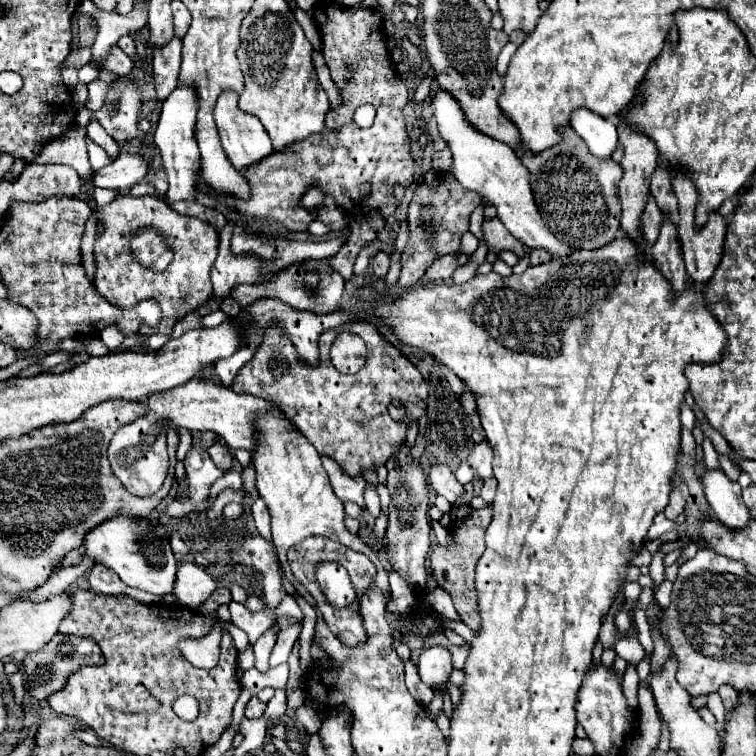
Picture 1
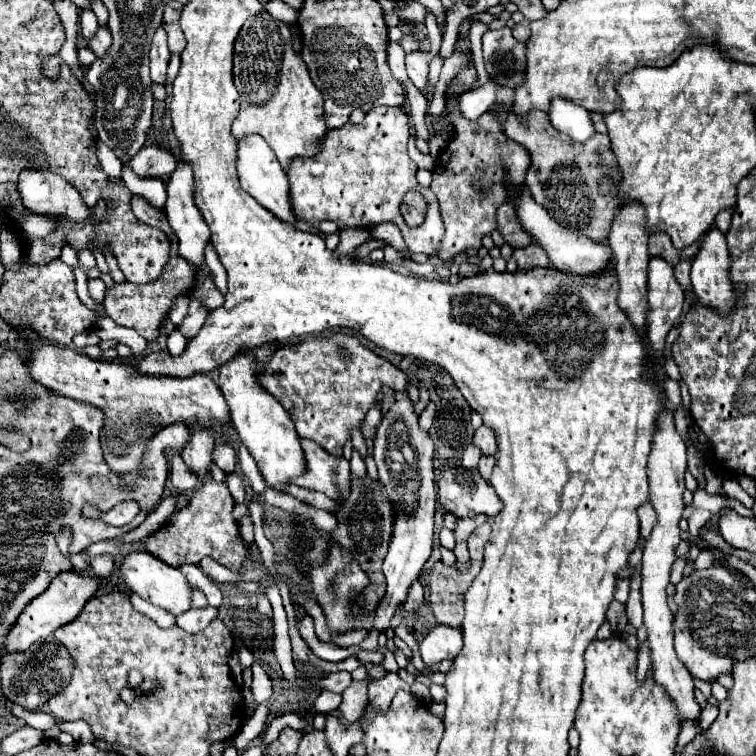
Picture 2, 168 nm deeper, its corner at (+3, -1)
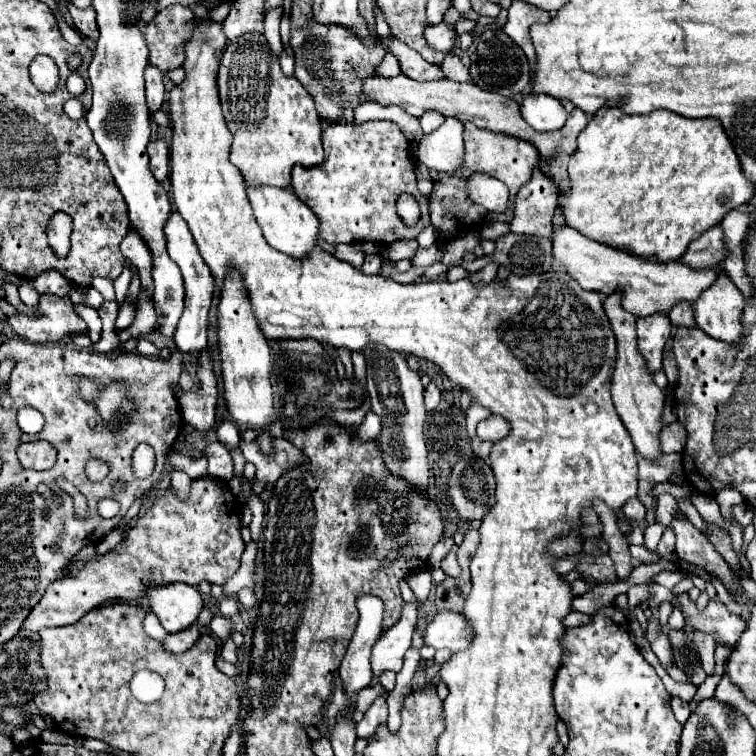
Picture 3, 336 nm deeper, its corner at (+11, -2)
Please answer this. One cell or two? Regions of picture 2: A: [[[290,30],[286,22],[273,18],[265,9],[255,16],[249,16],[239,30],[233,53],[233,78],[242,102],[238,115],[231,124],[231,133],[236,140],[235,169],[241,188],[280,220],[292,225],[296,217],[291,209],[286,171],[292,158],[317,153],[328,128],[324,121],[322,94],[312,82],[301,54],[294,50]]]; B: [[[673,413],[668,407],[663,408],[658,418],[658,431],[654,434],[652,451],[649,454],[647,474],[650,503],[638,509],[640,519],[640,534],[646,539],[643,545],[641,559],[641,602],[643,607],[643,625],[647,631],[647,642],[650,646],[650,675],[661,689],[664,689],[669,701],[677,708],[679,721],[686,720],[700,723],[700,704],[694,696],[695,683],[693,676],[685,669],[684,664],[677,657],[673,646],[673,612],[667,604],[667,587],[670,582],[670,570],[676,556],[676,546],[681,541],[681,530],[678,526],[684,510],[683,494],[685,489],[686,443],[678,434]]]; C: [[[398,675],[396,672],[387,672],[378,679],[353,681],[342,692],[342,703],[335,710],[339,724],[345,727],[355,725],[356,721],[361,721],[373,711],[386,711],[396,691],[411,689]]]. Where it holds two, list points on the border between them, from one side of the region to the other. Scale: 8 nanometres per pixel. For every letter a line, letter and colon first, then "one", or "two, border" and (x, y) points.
A: two, border (236, 140), (244, 134), (257, 133), (272, 150), (285, 171)
B: two, border (651, 503), (657, 518), (646, 539)
C: two, border (369, 681), (366, 687), (367, 703), (364, 708), (365, 716)

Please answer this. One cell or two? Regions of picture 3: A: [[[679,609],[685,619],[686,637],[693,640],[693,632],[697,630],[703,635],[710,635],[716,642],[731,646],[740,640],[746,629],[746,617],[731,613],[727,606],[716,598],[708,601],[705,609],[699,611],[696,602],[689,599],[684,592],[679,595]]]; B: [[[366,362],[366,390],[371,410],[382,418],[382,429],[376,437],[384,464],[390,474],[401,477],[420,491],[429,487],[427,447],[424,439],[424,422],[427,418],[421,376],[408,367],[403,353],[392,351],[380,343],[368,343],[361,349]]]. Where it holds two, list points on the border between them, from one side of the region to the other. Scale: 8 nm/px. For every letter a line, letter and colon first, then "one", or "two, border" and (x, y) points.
A: one
B: one

